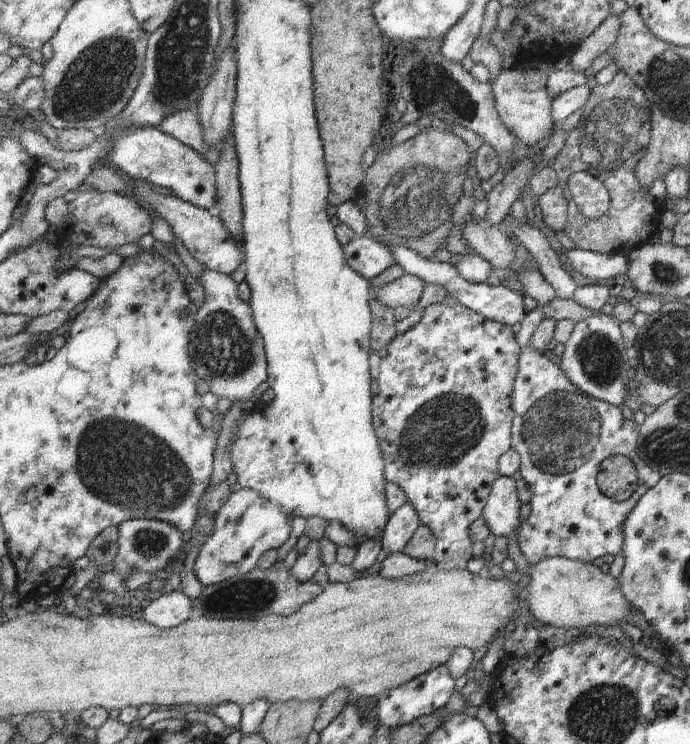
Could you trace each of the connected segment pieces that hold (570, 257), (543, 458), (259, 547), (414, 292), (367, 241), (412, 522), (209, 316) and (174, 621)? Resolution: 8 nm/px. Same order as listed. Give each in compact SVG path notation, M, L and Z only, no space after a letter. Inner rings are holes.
M582 249L564 250L562 254L565 254L565 260L572 270L593 282L610 280L627 273L628 261L625 254L593 253Z
M524 350L523 356L520 358L518 365L518 376L514 386L512 400L513 411L516 415L512 425L512 449L514 449L520 455L521 469L519 471L521 473L521 477L529 486L531 492L531 498L529 501L531 506L530 516L527 518L527 520L522 522L518 534L518 546L523 556L525 556L530 565L535 565L546 557L564 557L565 559L572 559L573 561L592 562L596 558L605 555L611 557L619 555L622 552L622 523L629 515L629 512L635 507L637 500L639 500L639 498L645 494L650 487L653 487L660 478L660 475L657 474L657 472L650 470L645 465L645 462L641 460L636 452L638 448L640 426L633 420L625 420L625 418L623 418L621 415L621 408L585 395L583 391L573 386L573 384L569 382L564 372L561 371L559 367L553 365L553 362L551 362L547 356L531 352L529 350ZM612 455L625 456L625 458L627 458L634 465L636 471L637 487L633 492L633 495L628 500L619 503L615 503L610 499L607 499L605 496L603 496L603 494L601 494L601 492L599 492L596 486L595 476L597 473L597 466L599 466L599 464L605 458L611 457Z
M252 489L232 493L215 518L215 531L201 547L194 564L196 578L205 587L252 572L265 552L271 549L277 551L289 541L294 520L286 516L277 504Z
M405 274L397 281L377 287L373 294L376 294L376 300L382 306L391 309L406 306L416 308L426 286L427 284L417 276Z
M358 237L342 248L349 266L369 280L379 277L396 264L389 246L375 238Z
M410 503L405 504L395 515L390 516L389 523L382 533L385 553L404 553L407 544L421 527L417 512Z
M206 268L201 284L205 301L195 316L189 344L193 369L218 398L227 398L232 403L249 401L255 398L257 388L269 378L265 346L253 324L251 306L240 298L238 285L229 275Z
M176 590L151 601L143 609L142 619L161 629L173 629L194 616L192 600L189 599L189 596L185 596L181 591Z

